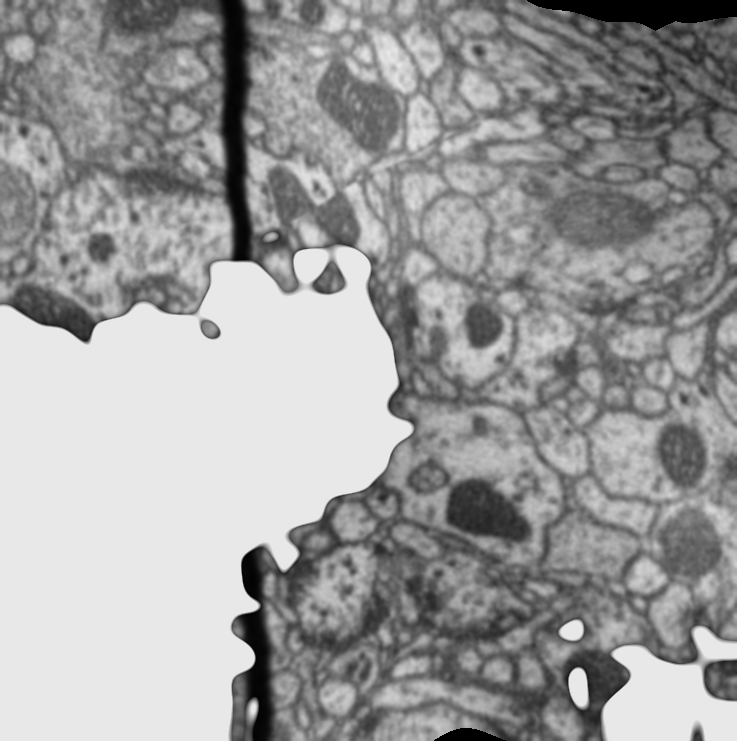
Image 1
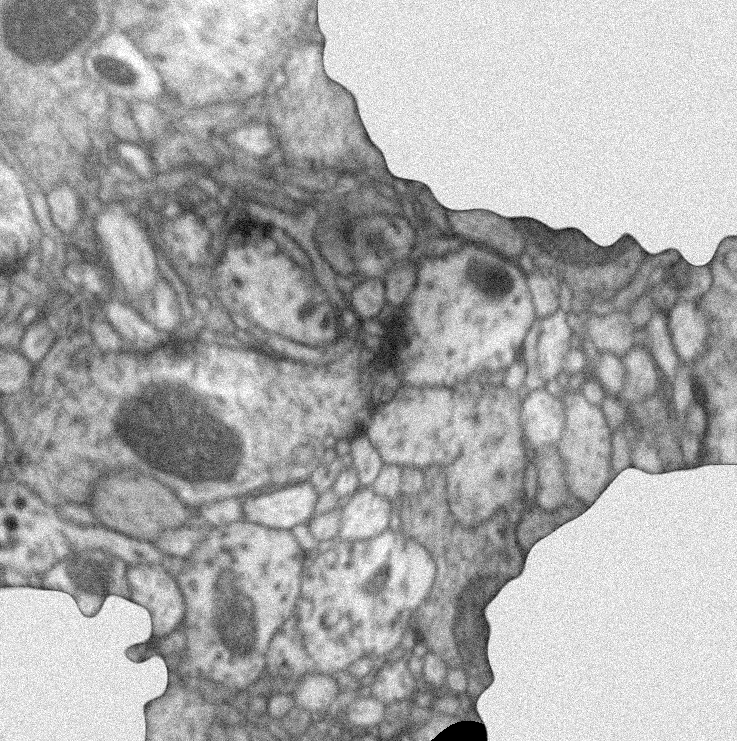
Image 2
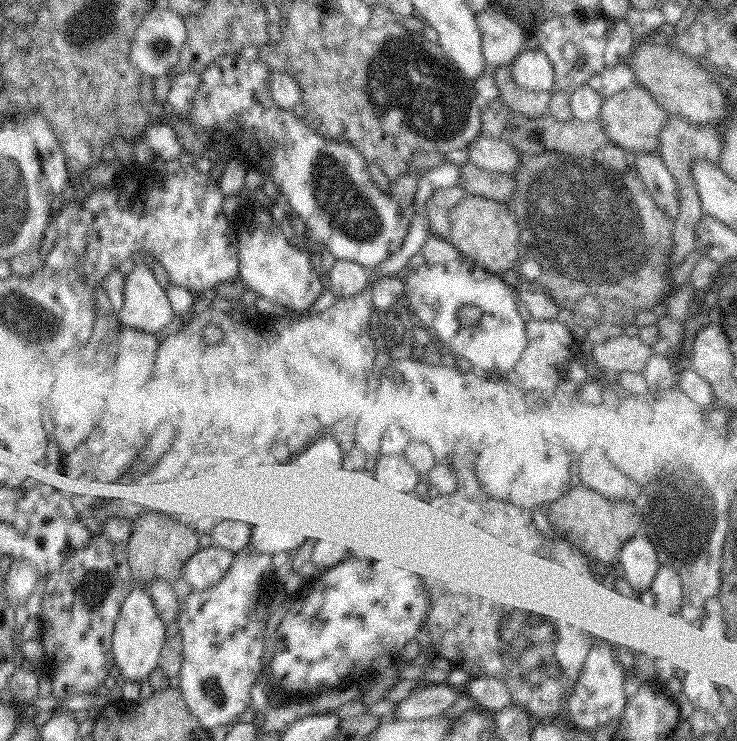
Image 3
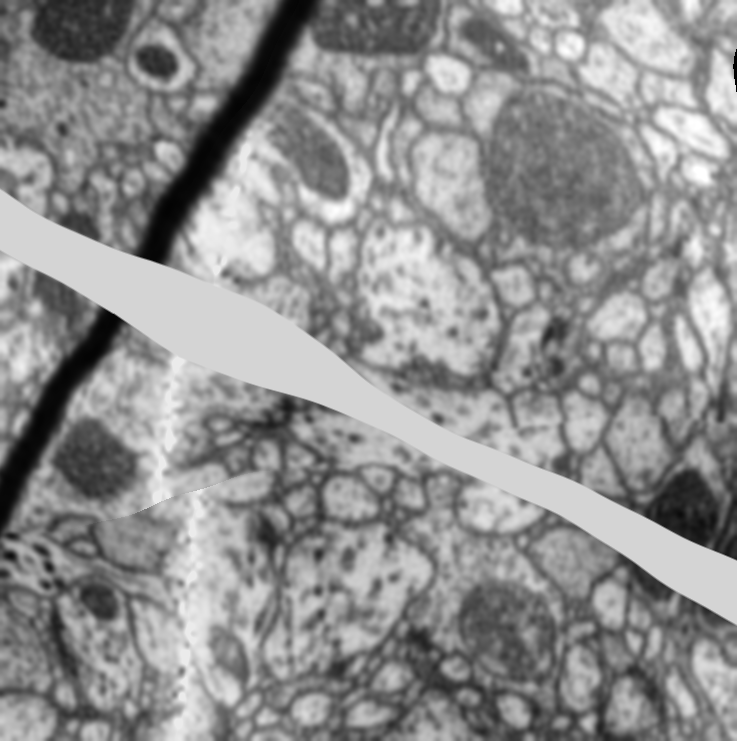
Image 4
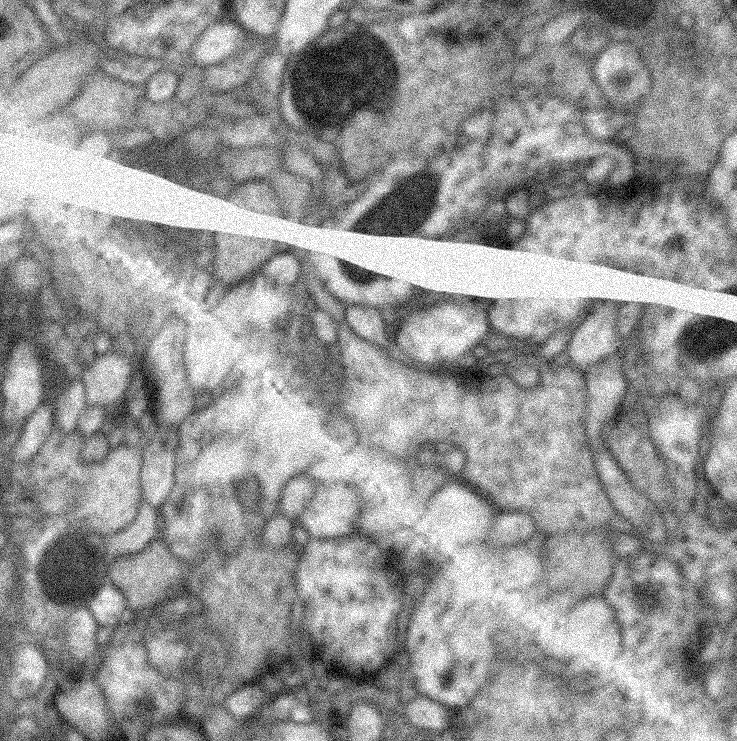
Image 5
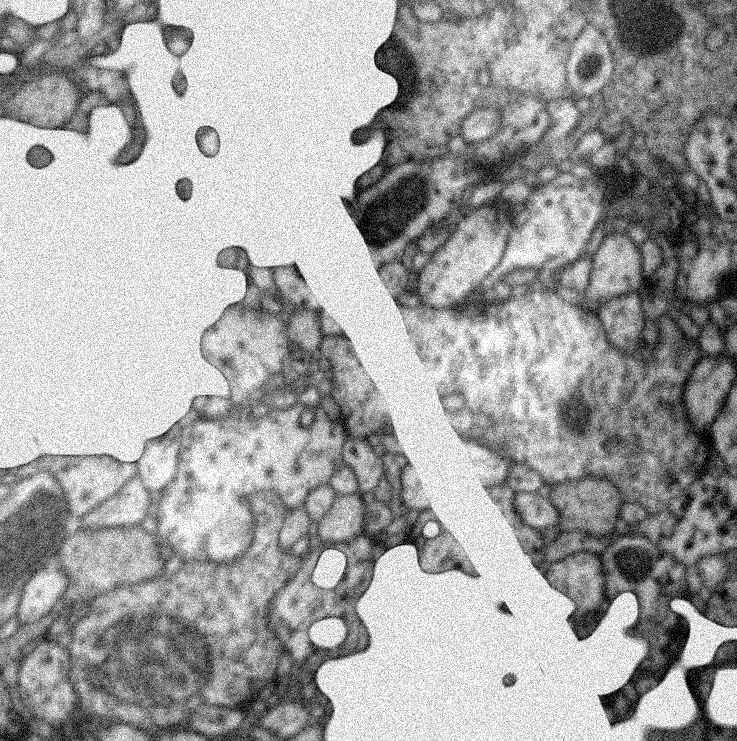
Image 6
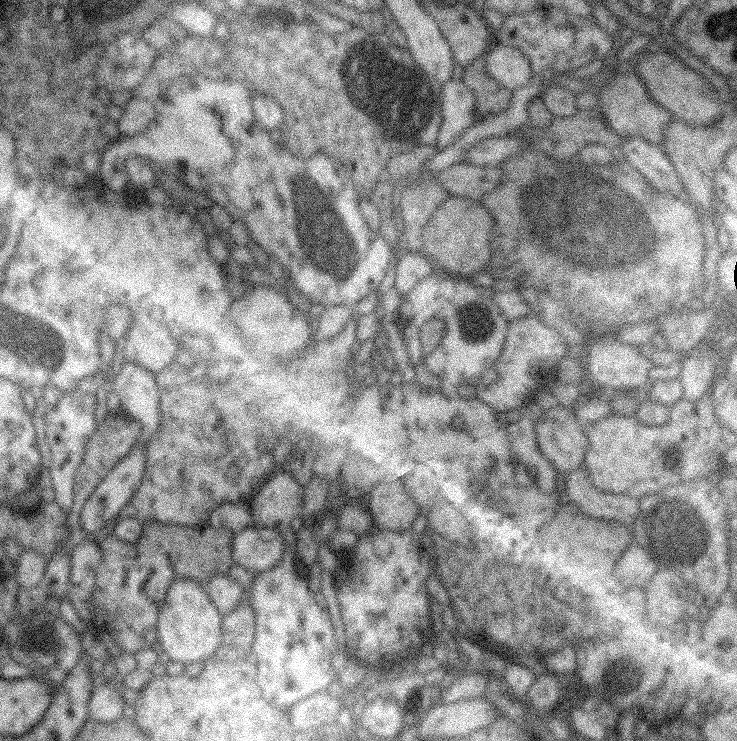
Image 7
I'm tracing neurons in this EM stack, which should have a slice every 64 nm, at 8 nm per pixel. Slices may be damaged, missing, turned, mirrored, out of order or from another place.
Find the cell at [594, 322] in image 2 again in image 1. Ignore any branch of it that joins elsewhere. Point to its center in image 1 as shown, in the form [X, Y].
[629, 341]

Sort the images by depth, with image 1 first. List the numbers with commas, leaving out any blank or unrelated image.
1, 7, 5, 3, 6, 4, 2

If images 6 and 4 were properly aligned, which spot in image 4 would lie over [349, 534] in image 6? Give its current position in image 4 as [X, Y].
[344, 514]

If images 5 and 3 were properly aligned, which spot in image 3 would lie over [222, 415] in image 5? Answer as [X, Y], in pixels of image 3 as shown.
[472, 390]

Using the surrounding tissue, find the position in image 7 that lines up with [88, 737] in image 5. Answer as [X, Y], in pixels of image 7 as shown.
[680, 706]

